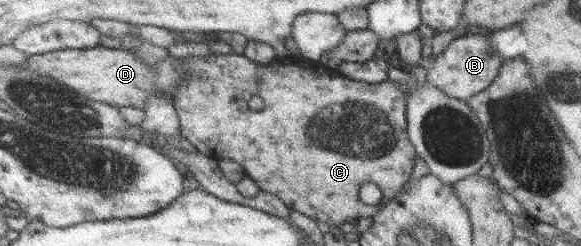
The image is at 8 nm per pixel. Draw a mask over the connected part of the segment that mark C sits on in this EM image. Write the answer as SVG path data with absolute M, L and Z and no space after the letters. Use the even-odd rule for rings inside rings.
M244 52L233 54L218 54L208 56L193 56L182 58L181 63L189 70L189 74L179 82L179 92L174 96L175 107L179 111L181 129L183 136L202 154L215 159L232 159L242 164L250 178L254 180L260 190L270 191L277 194L279 198L291 209L302 213L312 220L326 223L329 226L352 223L360 218L373 218L379 214L388 203L399 197L407 186L407 182L413 177L415 166L420 157L411 142L407 131L407 99L400 87L394 81L371 83L363 80L354 80L344 76L338 68L326 66L323 61L312 61L304 56L283 57L272 64L257 64L250 60ZM254 96L260 96L266 104L264 110L254 112L250 110L250 100ZM366 182L375 183L382 192L382 200L374 206L364 204L360 200L360 188Z

